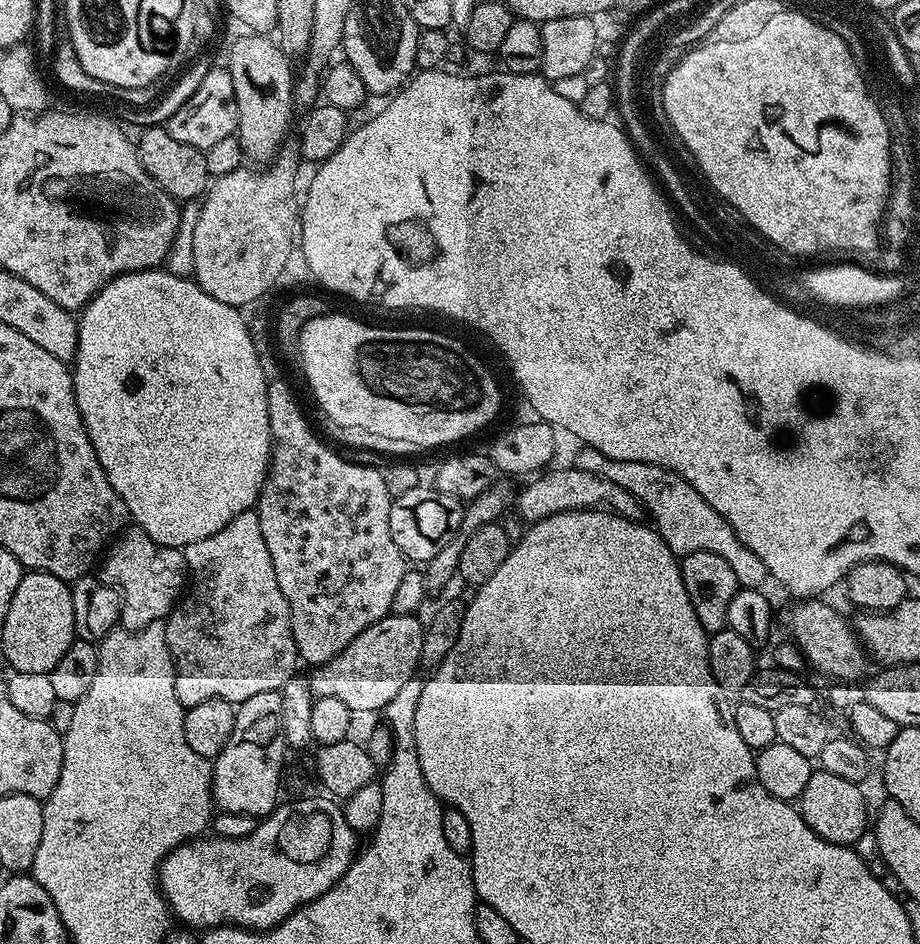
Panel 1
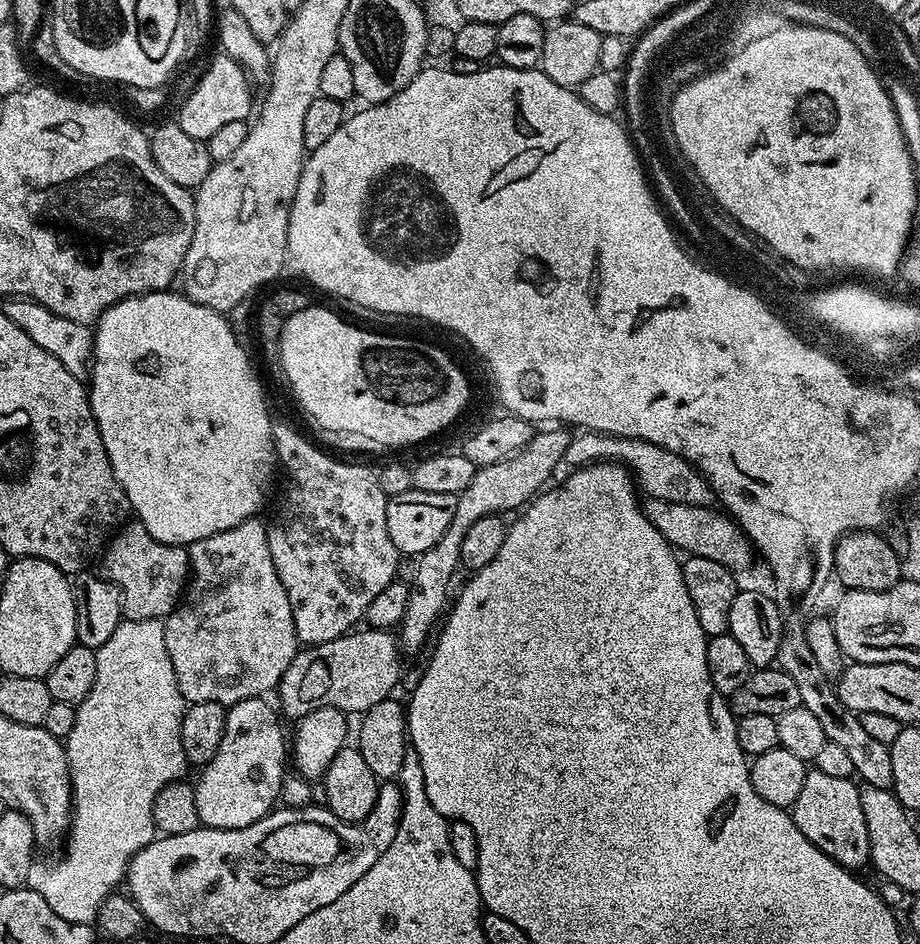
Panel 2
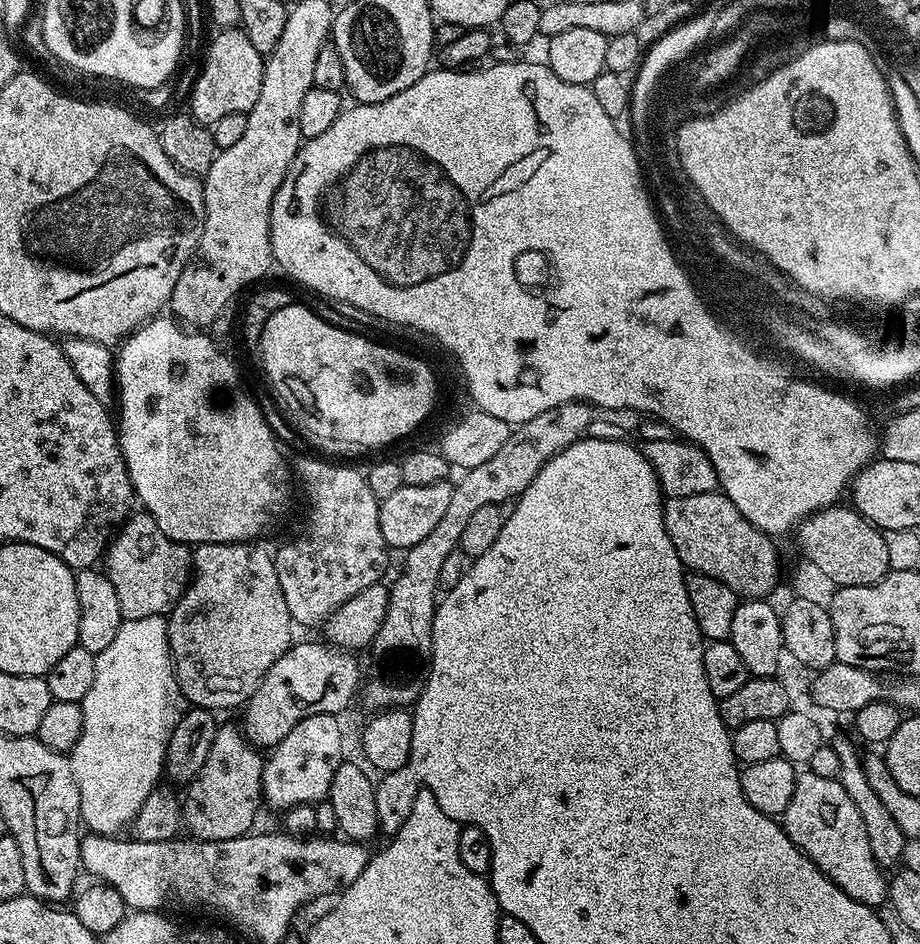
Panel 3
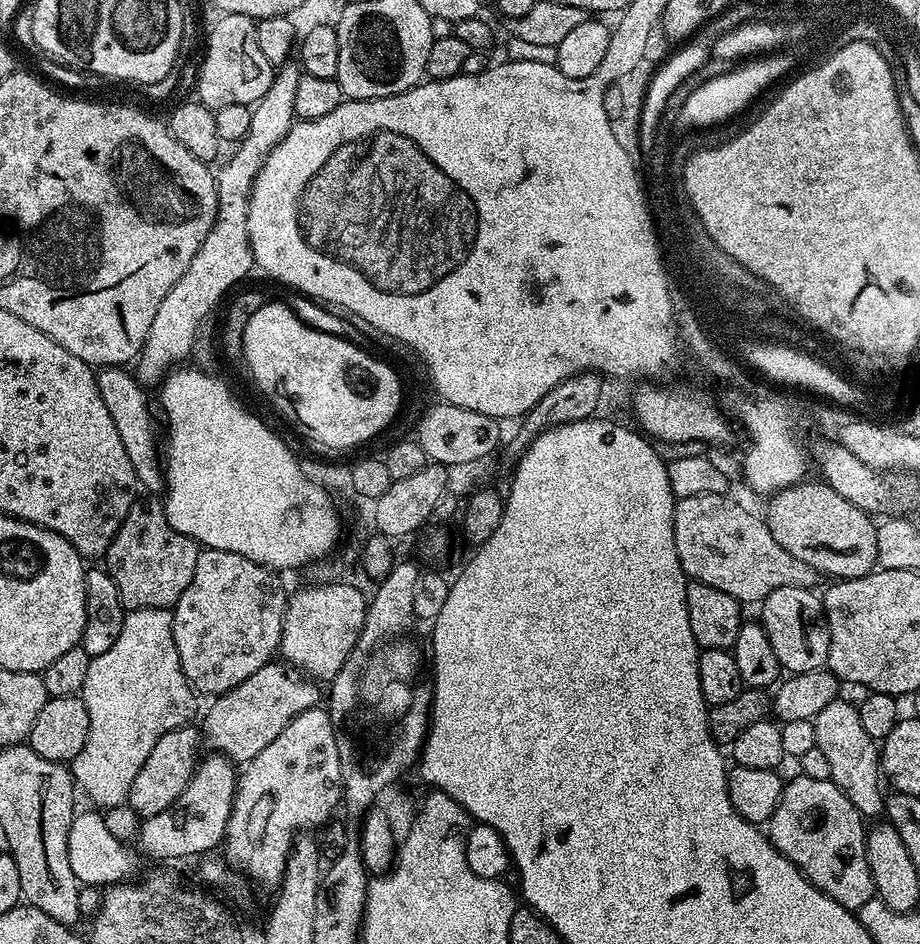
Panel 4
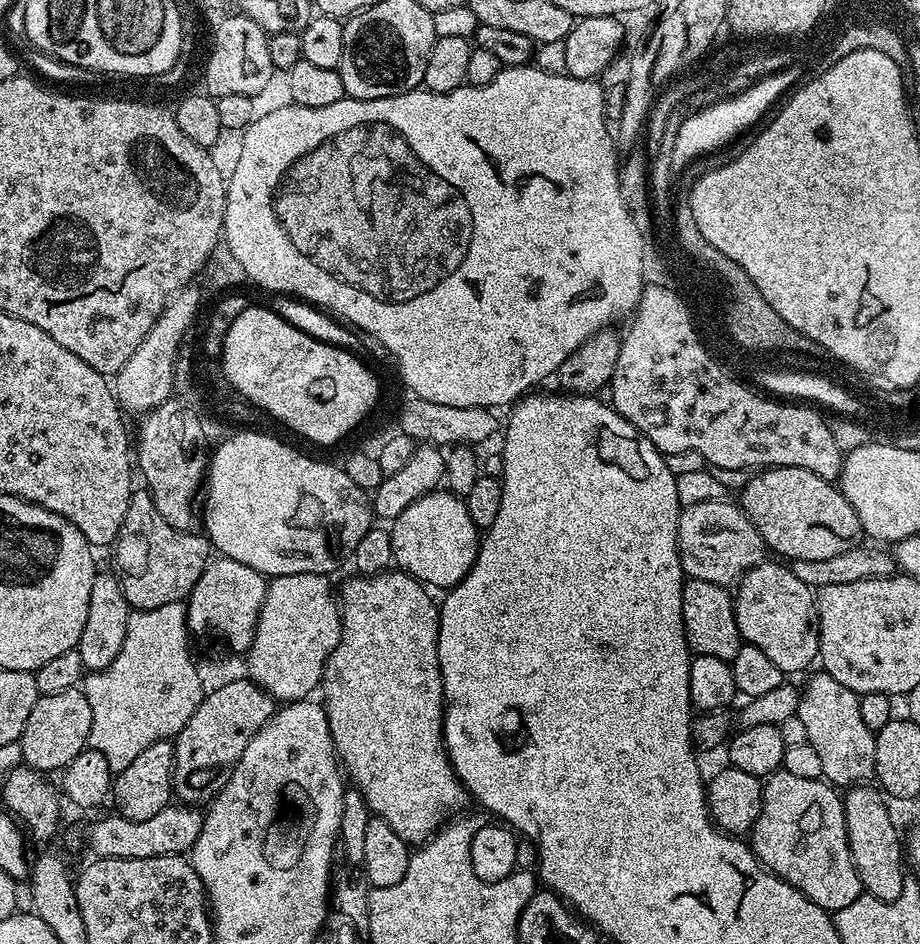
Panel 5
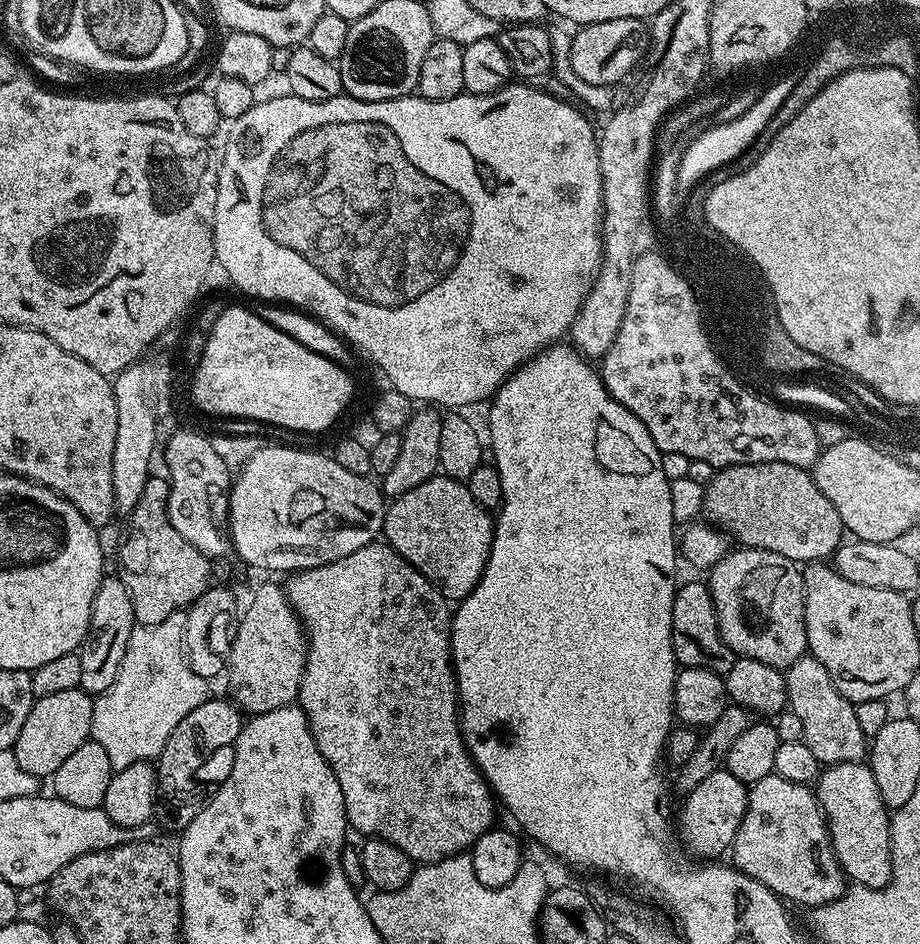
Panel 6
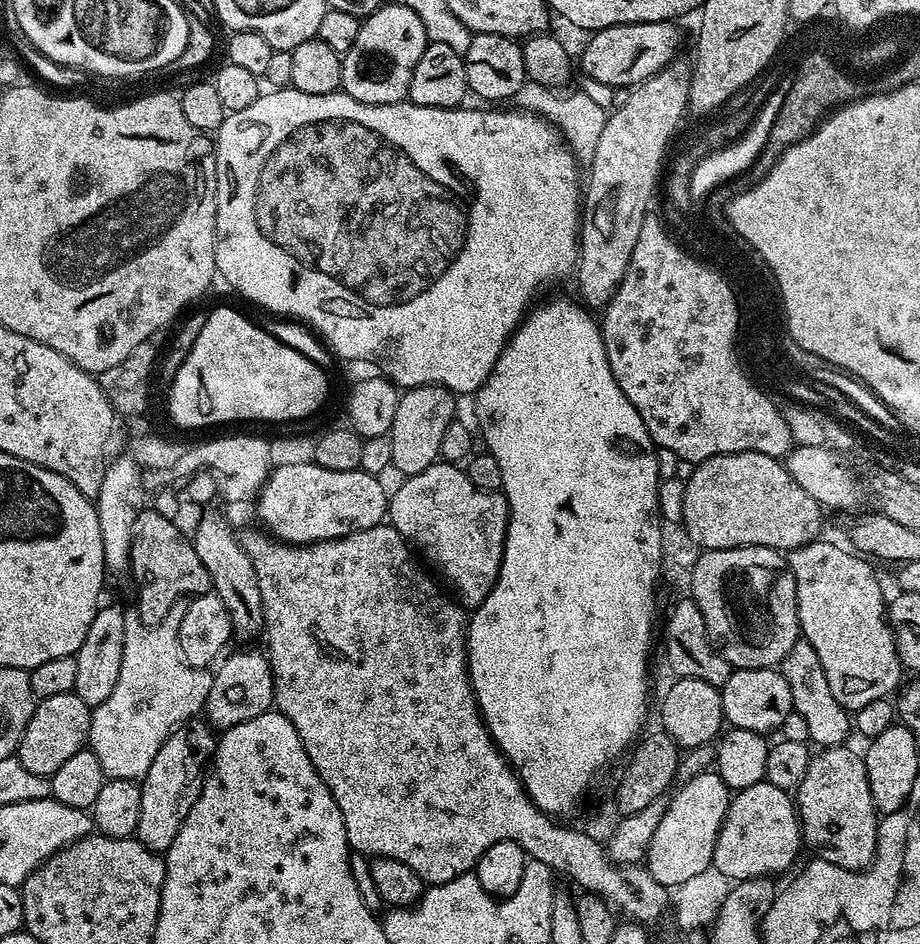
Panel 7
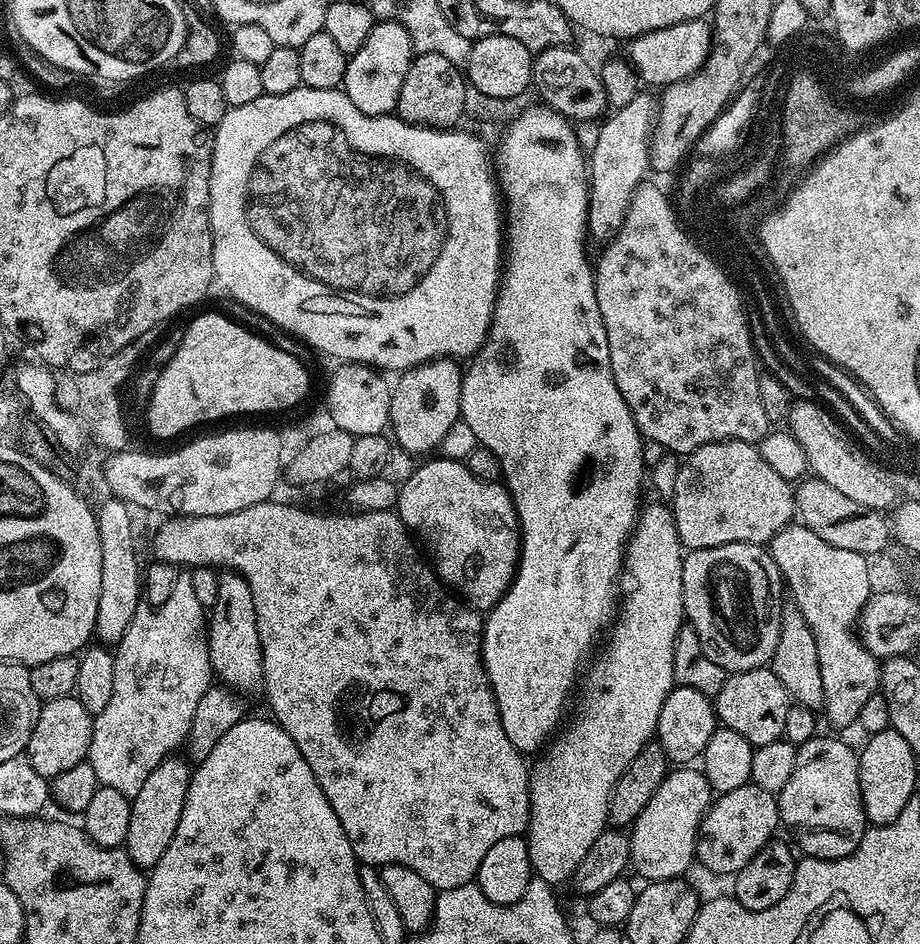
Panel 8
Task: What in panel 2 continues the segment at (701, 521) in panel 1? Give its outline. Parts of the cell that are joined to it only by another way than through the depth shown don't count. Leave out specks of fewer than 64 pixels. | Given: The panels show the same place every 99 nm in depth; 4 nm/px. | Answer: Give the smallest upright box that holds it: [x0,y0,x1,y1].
[563,430,714,507]

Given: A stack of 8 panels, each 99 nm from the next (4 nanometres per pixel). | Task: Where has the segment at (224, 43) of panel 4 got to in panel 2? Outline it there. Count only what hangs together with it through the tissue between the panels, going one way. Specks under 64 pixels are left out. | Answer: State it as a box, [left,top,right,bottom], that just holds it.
[178,54,254,141]

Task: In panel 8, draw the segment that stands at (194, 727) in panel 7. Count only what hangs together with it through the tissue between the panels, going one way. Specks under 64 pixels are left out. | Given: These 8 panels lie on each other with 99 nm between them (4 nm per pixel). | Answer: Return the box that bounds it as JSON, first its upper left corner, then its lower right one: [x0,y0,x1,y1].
[122,755,192,870]

